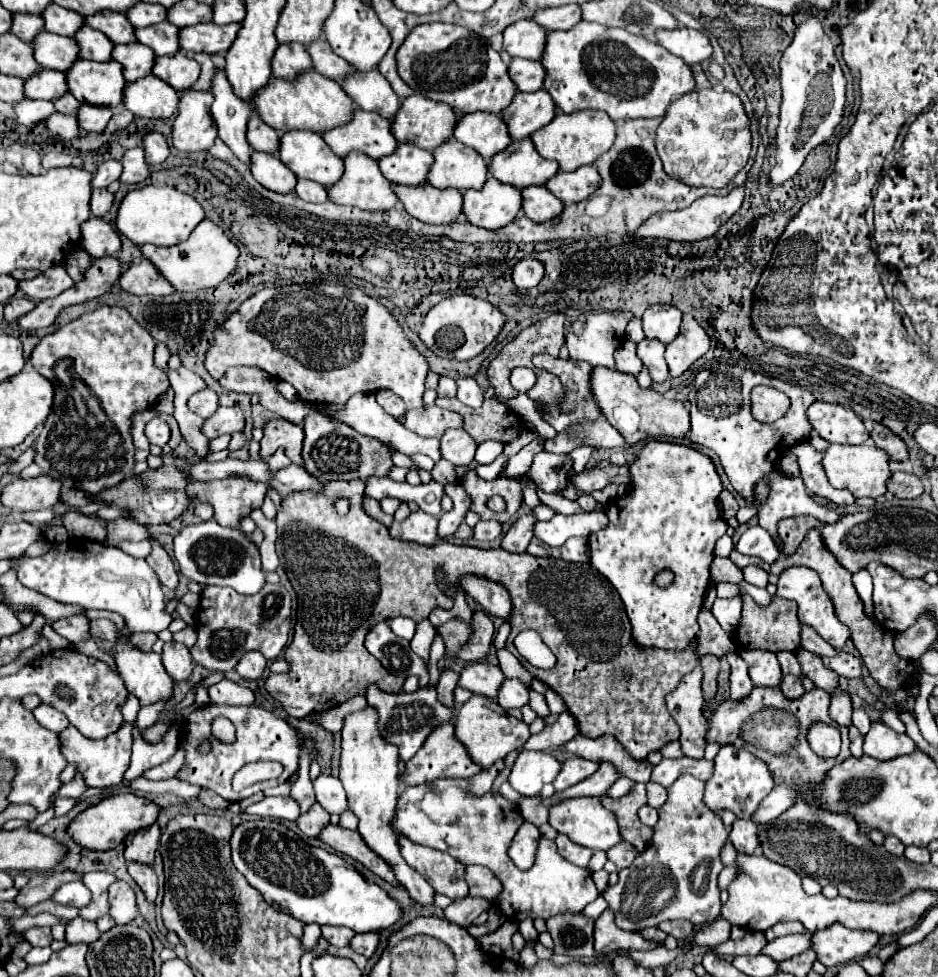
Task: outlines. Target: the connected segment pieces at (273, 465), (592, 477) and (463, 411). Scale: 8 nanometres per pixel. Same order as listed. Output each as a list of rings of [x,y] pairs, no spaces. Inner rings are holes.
[[[278,449],[270,459],[268,459],[268,465],[270,465],[270,469],[274,471],[274,469],[284,469],[286,465],[290,465],[292,461],[284,455],[284,451],[282,449]]]
[[[636,455],[630,457],[630,461],[622,467],[614,467],[614,465],[608,465],[604,469],[586,469],[578,475],[574,475],[572,479],[568,479],[566,487],[576,487],[576,491],[580,493],[592,493],[592,491],[598,491],[598,489],[604,489],[608,483],[620,483],[620,485],[628,485],[628,465],[636,459]]]
[[[453,398],[436,399],[438,405],[450,411],[456,411],[464,419],[464,429],[470,433],[470,437],[476,443],[496,439],[502,443],[510,443],[524,431],[524,421],[520,421],[510,407],[506,407],[502,401],[486,399],[480,409],[468,409]]]

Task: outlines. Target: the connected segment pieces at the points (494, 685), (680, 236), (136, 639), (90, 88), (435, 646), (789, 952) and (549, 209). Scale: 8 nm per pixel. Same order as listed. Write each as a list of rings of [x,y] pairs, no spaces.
[[[478,661],[478,663],[468,663],[462,669],[458,685],[466,687],[472,693],[480,693],[480,695],[496,699],[502,681],[504,681],[504,673],[498,665]]]
[[[744,185],[734,187],[726,197],[716,197],[716,195],[702,197],[702,199],[694,201],[690,207],[686,207],[686,209],[672,211],[672,213],[658,213],[658,215],[648,217],[636,229],[634,235],[636,237],[666,237],[670,241],[680,241],[680,243],[684,243],[684,241],[694,243],[694,241],[706,239],[706,237],[712,237],[740,209],[742,199],[744,199]]]
[[[134,633],[134,635],[130,637],[130,641],[132,641],[138,649],[142,649],[142,651],[150,651],[152,645],[156,643],[156,639],[158,639],[156,633]]]
[[[78,59],[66,71],[68,91],[80,101],[90,105],[118,107],[122,105],[124,75],[122,67],[116,61],[84,61]]]
[[[436,633],[434,641],[431,645],[430,649],[430,658],[428,662],[430,681],[428,683],[429,687],[434,687],[439,679],[439,670],[437,667],[437,663],[440,659],[442,659],[445,655],[445,645],[442,642],[442,638],[438,633]]]
[[[804,931],[804,933],[798,933],[798,935],[778,937],[776,941],[768,943],[762,953],[770,955],[774,961],[786,961],[786,959],[792,959],[794,955],[808,951],[810,947],[812,947],[812,933]]]
[[[524,187],[522,191],[522,211],[536,223],[548,221],[562,213],[564,205],[546,187]]]

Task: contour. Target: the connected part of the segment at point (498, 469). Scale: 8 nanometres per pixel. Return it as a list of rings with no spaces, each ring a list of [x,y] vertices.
[[[498,455],[498,459],[492,461],[490,465],[478,465],[476,471],[478,471],[478,475],[484,477],[486,481],[494,481],[494,479],[500,479],[500,477],[502,477],[502,471],[506,469],[506,461],[508,461],[506,455]]]

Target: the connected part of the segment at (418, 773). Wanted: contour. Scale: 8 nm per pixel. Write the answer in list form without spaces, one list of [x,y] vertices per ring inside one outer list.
[[[444,723],[444,727],[436,727],[436,731],[428,735],[428,743],[424,743],[424,747],[410,759],[402,779],[406,785],[420,785],[426,781],[440,779],[440,777],[442,779],[468,779],[480,771],[482,767],[476,767],[476,763],[468,759],[468,751],[464,751],[464,745],[456,739],[454,723]]]

